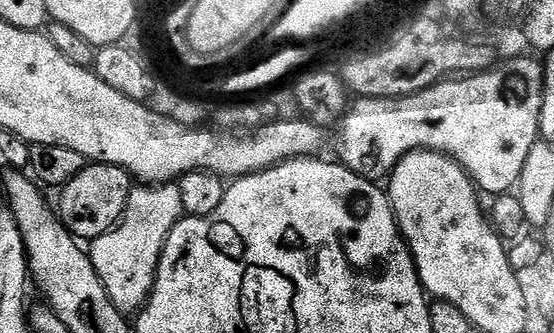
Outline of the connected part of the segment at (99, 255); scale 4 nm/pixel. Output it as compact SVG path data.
M178 183L135 186L129 194L123 219L104 236L90 241L89 255L93 266L119 312L135 314L147 303L165 242L173 226L177 226L184 216Z

